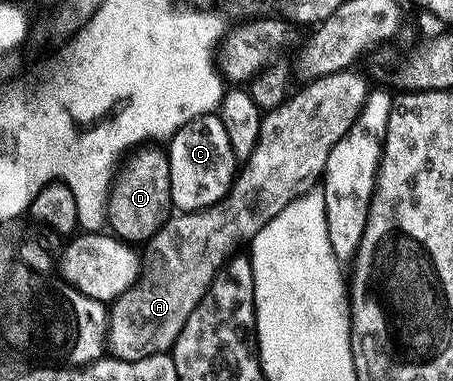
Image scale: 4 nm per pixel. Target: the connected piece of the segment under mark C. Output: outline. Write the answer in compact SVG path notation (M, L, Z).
M218 114L202 115L189 121L181 130L172 135L166 148L169 163L169 181L171 182L171 202L180 212L198 211L212 207L228 191L237 174L237 160L229 133L221 125Z

